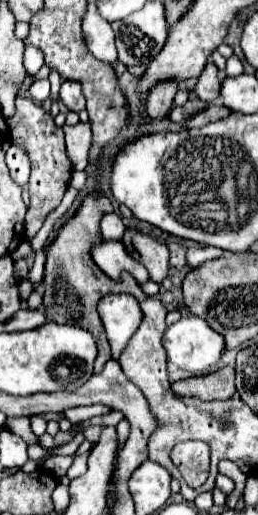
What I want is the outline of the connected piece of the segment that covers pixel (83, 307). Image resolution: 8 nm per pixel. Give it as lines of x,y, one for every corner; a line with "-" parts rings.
96,187
96,191
90,193
82,201
78,211
60,227
56,239
46,247
46,269
44,269
44,309
46,309
46,315
48,315
48,319
52,319
56,323
76,325
76,327
84,327
84,329
92,331
96,345
98,345
94,373
100,373
104,363
110,359
110,345
106,339
106,331
102,327
102,321
100,321
98,311
96,311
98,301
110,293
130,293
138,301
146,299
144,291
132,279
132,275
122,273
118,281
112,281
92,261
92,247
102,241
100,219
104,213
110,212
114,212
112,202
102,193
100,187

